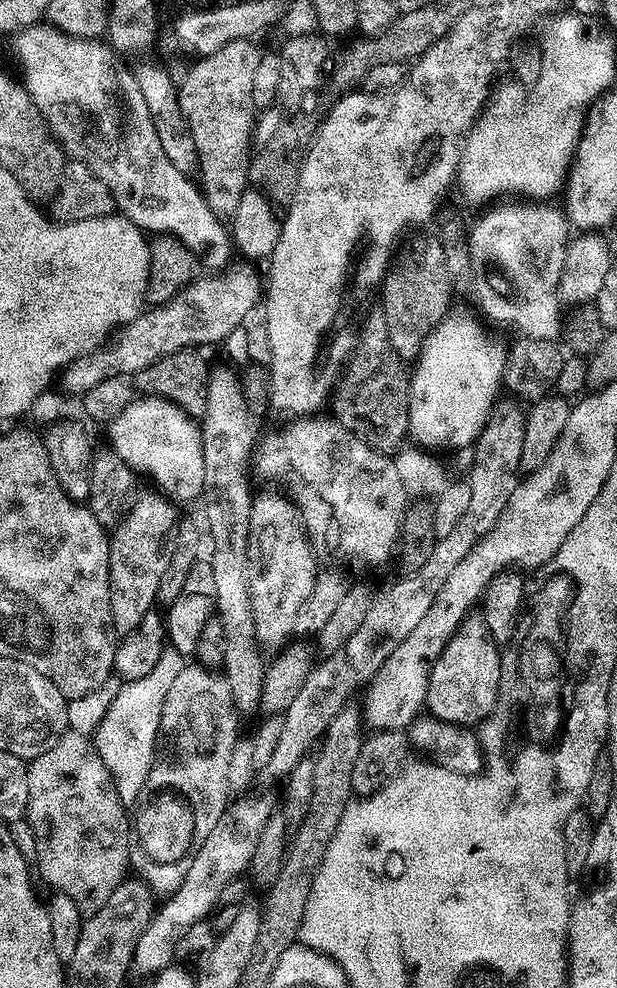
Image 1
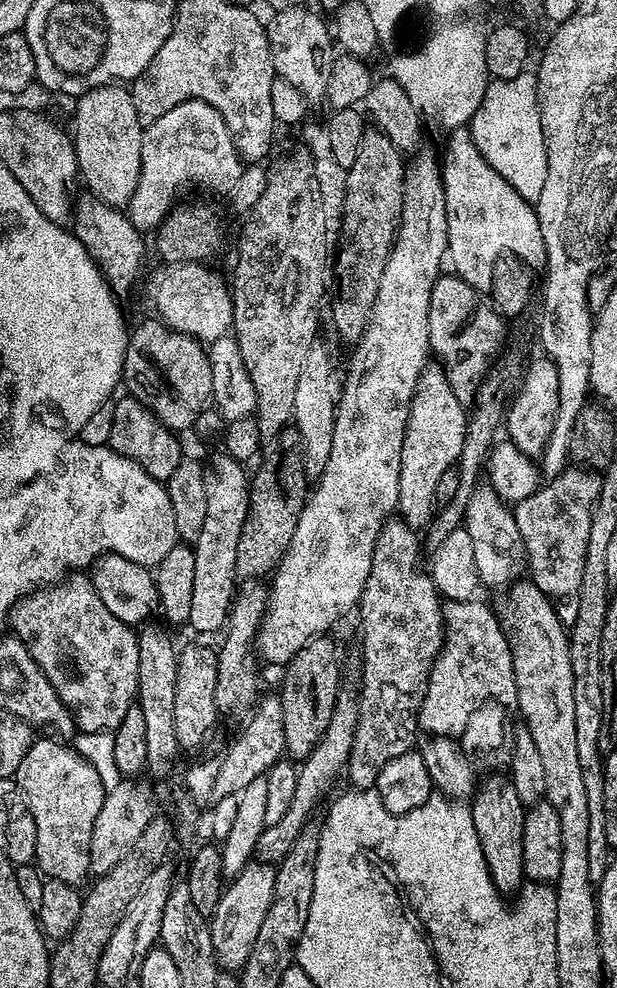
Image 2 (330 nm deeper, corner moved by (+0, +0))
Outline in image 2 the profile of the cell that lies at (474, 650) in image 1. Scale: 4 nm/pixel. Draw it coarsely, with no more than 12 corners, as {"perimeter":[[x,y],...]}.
{"perimeter":[[504,774],[471,797],[496,891],[519,893],[526,807]]}

